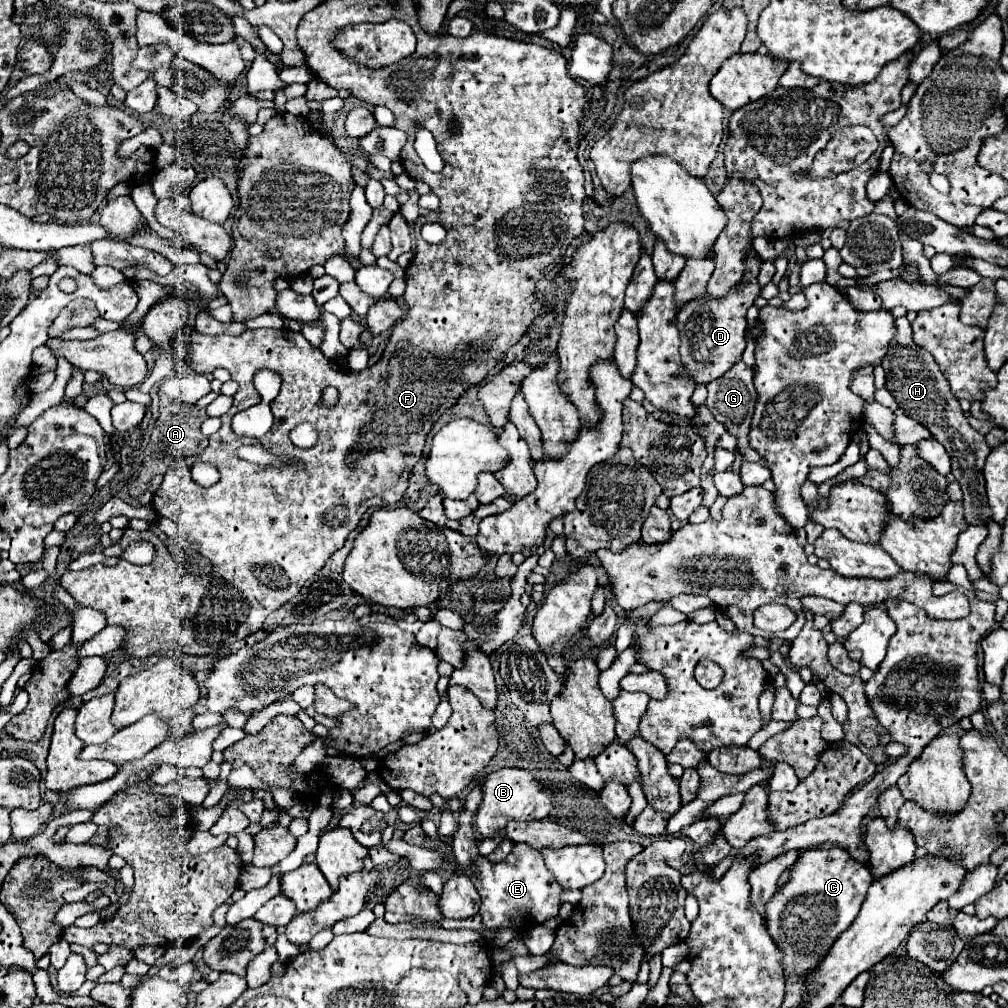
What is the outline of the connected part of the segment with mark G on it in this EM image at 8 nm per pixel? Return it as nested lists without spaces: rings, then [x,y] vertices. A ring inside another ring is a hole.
[[[738,360],[724,376],[720,376],[718,380],[708,382],[708,398],[706,398],[706,406],[712,410],[714,418],[718,422],[722,422],[728,432],[732,432],[738,440],[738,452],[742,454],[744,460],[750,462],[762,462],[760,456],[756,456],[756,452],[752,452],[752,448],[748,448],[748,428],[750,428],[750,420],[752,420],[752,412],[754,412],[754,404],[756,404],[756,390],[752,384],[752,368],[746,366],[742,360]]]

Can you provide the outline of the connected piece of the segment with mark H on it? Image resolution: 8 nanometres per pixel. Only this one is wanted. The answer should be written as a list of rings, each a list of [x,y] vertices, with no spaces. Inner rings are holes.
[[[906,316],[896,318],[896,340],[892,340],[884,360],[882,368],[886,370],[886,388],[894,396],[900,412],[910,416],[912,420],[920,422],[924,428],[930,430],[930,434],[946,448],[946,452],[952,458],[952,474],[960,482],[962,488],[962,502],[964,502],[964,518],[968,524],[986,524],[986,520],[992,516],[986,500],[986,488],[984,488],[984,460],[990,452],[990,446],[984,442],[984,436],[978,434],[966,420],[958,400],[952,396],[948,388],[948,380],[940,372],[938,364],[934,362],[932,354],[918,348],[912,340],[912,328]]]

